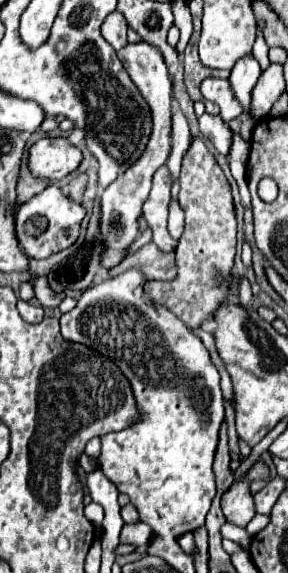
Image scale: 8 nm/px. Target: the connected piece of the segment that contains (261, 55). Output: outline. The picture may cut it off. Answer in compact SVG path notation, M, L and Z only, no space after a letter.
M257 26L256 40L253 45L253 56L260 63L262 72L264 69L268 69L270 65L270 59L268 59L269 47L267 46L261 29Z

